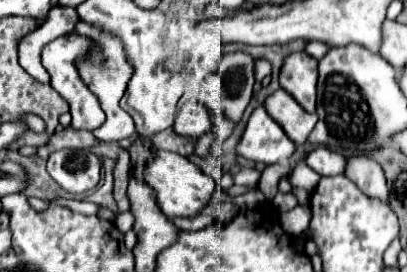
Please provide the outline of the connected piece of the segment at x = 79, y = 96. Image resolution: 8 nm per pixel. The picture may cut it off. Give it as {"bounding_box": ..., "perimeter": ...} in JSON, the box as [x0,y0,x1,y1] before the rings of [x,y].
{"bounding_box":[41,32,106,130],"perimeter":[[[75,32],[59,36],[57,40],[45,44],[45,48],[41,50],[41,64],[51,74],[51,86],[67,100],[71,116],[73,116],[71,126],[77,128],[77,130],[95,130],[106,119],[105,112],[101,109],[97,96],[81,80],[81,74],[79,74],[79,68],[77,68],[79,58],[85,58],[93,50],[95,50],[95,42],[91,38],[75,34]]]}

